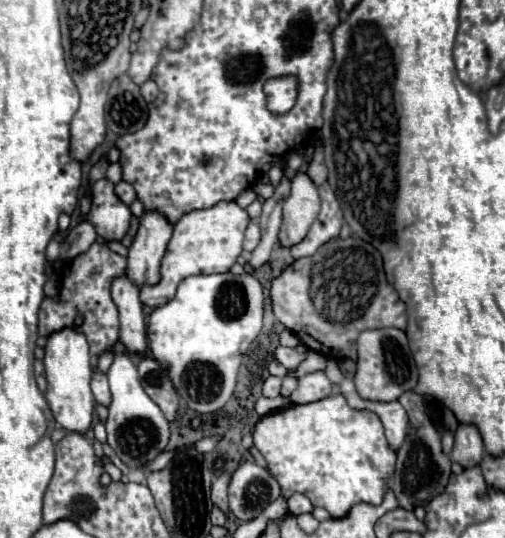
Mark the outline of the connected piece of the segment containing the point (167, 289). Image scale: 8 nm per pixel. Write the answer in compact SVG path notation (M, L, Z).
M220 201L212 209L186 213L174 225L174 235L168 243L166 255L160 265L160 275L162 275L160 281L156 285L142 285L140 289L142 305L146 307L166 305L176 295L178 283L186 277L226 273L236 263L236 257L242 253L242 241L244 241L244 231L248 223L250 223L250 217L234 201Z

